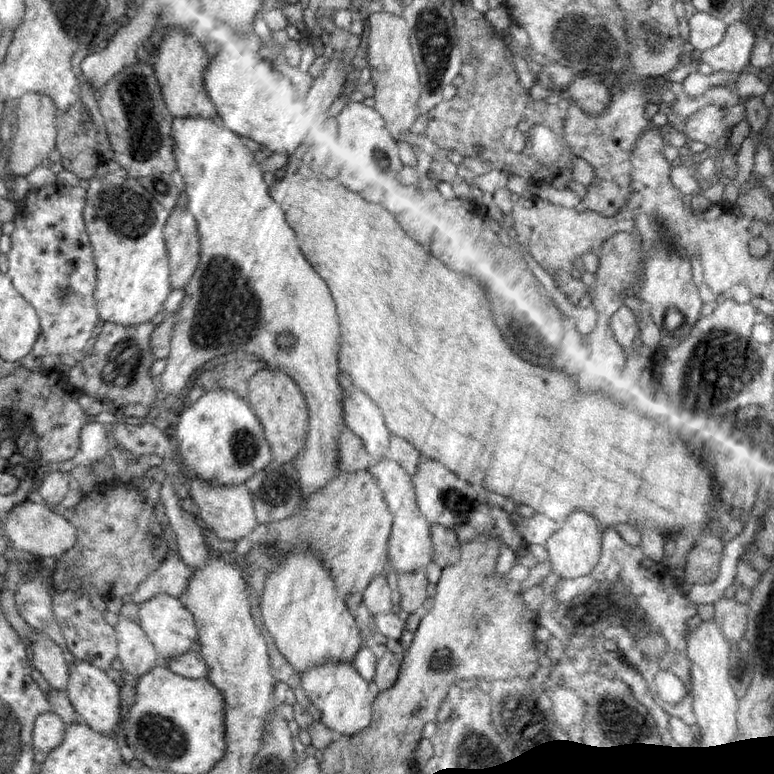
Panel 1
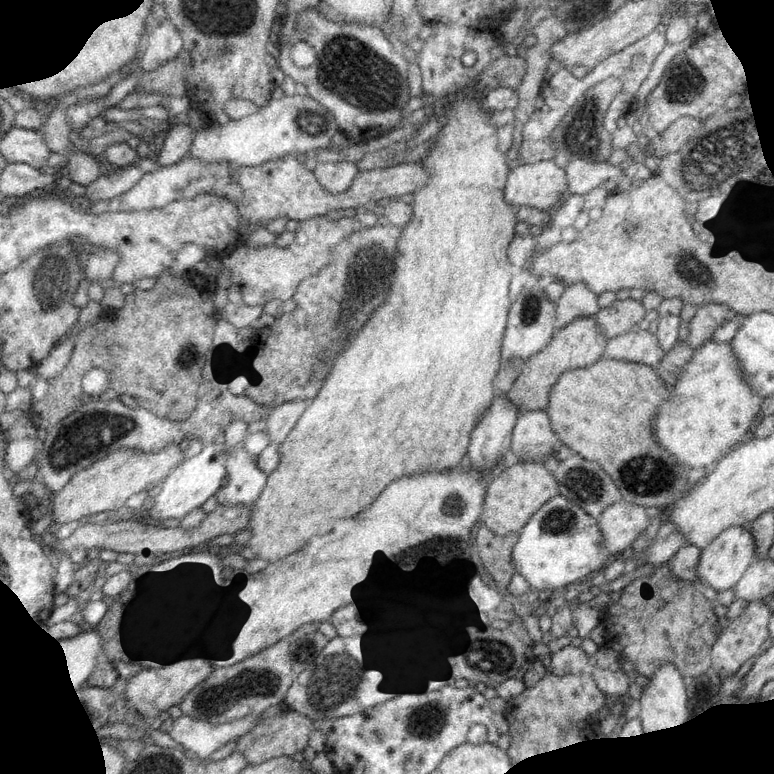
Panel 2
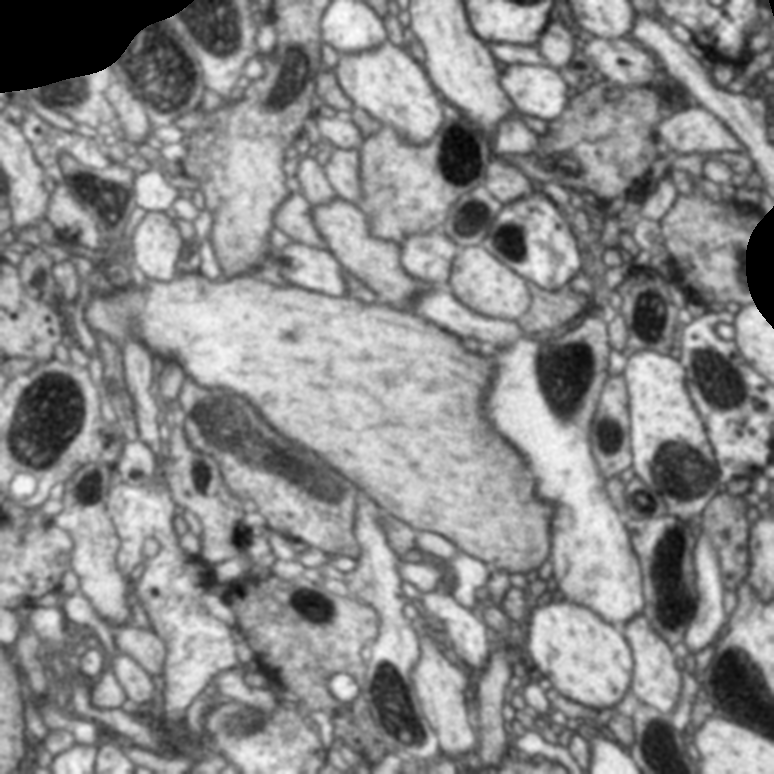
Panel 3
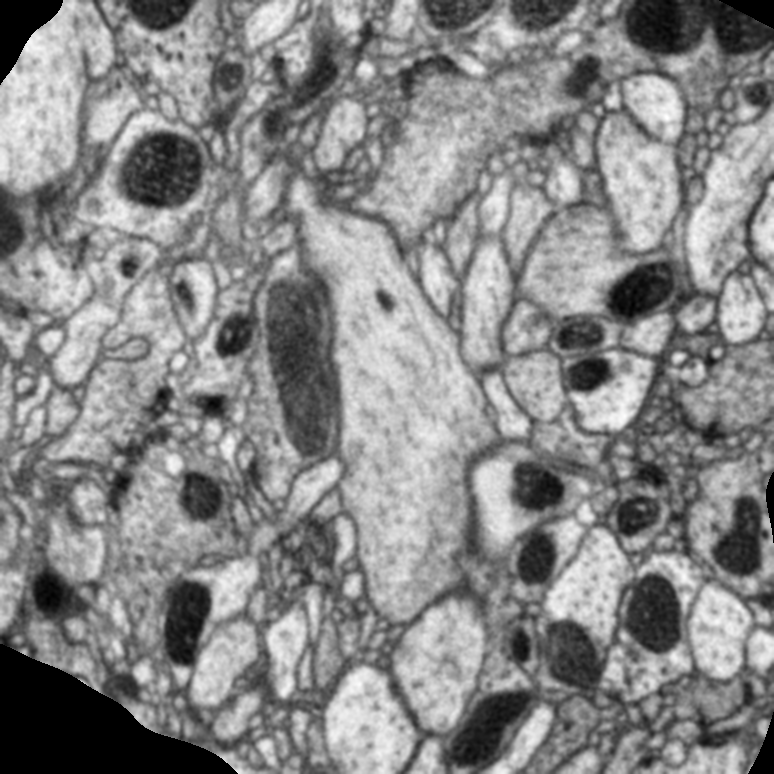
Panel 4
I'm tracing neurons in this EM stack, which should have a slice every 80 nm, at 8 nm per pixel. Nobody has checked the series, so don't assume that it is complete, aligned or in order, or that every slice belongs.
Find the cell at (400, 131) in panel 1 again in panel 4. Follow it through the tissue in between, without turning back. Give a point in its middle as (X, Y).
(214, 672)

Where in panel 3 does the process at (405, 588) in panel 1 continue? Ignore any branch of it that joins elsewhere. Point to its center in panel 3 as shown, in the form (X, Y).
(311, 174)

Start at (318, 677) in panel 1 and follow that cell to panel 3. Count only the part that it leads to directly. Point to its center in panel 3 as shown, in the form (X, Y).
(348, 25)

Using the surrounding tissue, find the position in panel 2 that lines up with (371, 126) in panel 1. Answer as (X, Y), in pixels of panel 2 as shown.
(185, 478)

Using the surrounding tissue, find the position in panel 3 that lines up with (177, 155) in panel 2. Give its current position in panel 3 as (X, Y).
(102, 615)

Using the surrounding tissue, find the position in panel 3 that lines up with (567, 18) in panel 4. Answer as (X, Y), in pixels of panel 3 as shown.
(249, 29)

